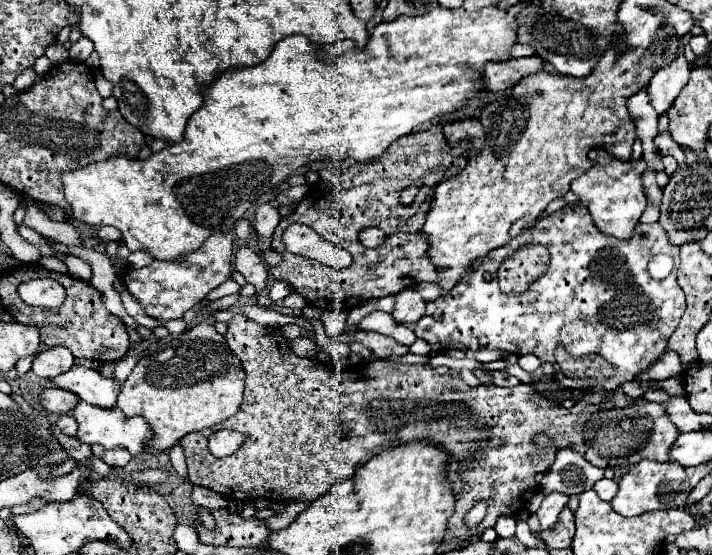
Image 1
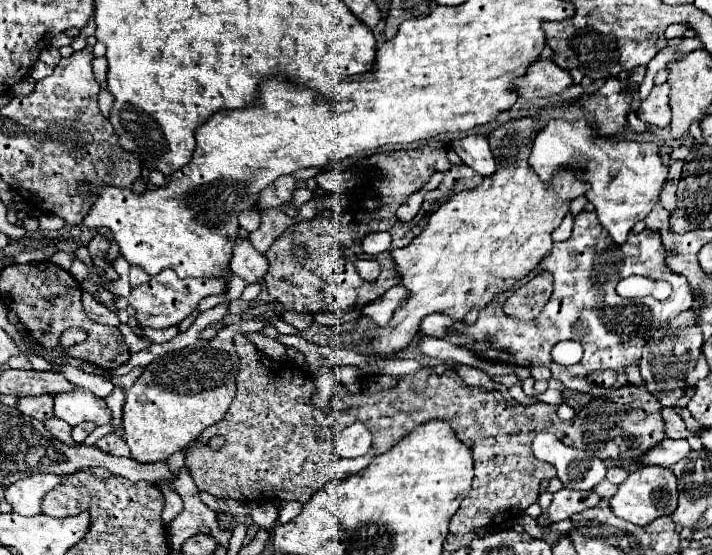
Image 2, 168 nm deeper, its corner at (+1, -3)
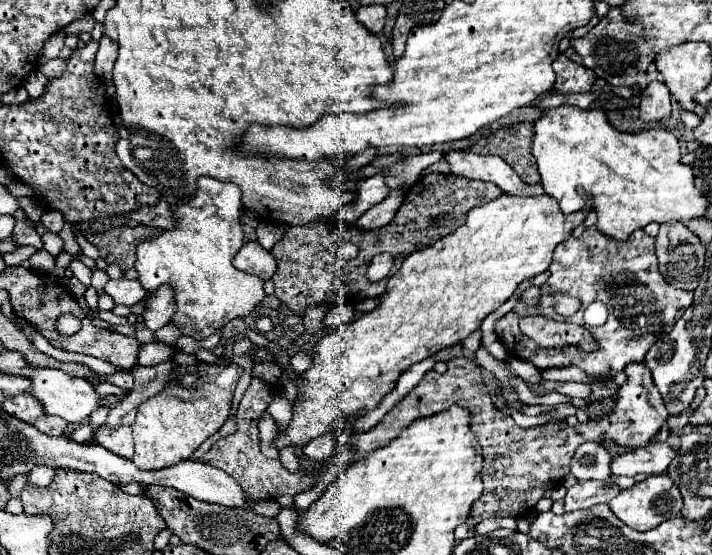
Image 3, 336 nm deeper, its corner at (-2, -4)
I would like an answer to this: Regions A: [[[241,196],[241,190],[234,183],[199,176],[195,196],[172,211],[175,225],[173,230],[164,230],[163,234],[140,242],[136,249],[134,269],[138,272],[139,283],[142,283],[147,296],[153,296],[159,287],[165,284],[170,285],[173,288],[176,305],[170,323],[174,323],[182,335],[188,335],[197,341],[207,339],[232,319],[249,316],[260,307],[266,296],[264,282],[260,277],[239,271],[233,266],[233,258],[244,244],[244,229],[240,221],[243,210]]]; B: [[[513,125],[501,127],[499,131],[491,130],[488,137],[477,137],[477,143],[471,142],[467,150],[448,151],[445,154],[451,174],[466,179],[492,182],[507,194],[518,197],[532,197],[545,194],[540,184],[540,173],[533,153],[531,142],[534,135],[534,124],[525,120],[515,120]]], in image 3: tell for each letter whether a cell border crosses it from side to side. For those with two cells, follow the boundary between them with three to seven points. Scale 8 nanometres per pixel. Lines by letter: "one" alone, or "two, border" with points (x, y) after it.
A: one
B: two, border (466, 151), (498, 155), (525, 182), (539, 183)

